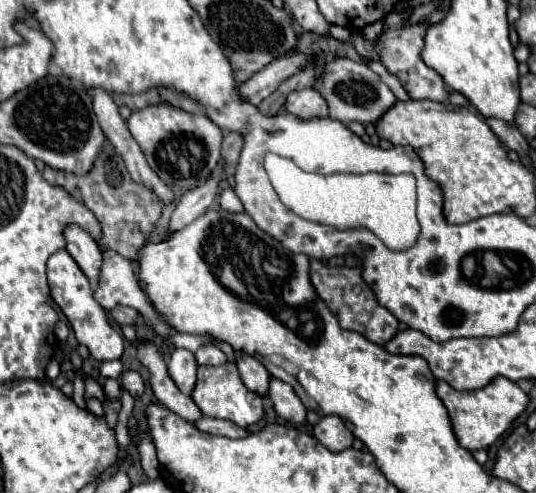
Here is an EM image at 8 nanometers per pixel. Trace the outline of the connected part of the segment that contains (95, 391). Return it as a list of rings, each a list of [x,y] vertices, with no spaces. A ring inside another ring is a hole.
[[[86,375],[86,377],[84,377],[84,383],[85,383],[85,399],[94,397],[98,399],[101,403],[104,403],[106,401],[103,388],[100,386],[98,382],[92,379],[90,375]]]

